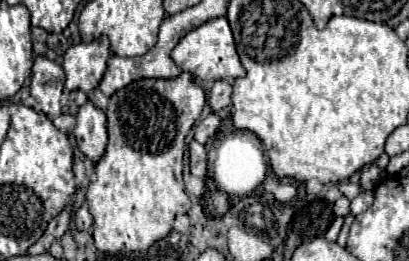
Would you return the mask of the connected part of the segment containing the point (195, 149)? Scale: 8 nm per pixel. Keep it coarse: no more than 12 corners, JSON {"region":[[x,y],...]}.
{"region":[[198,141],[190,143],[190,171],[206,175],[206,149]]}

